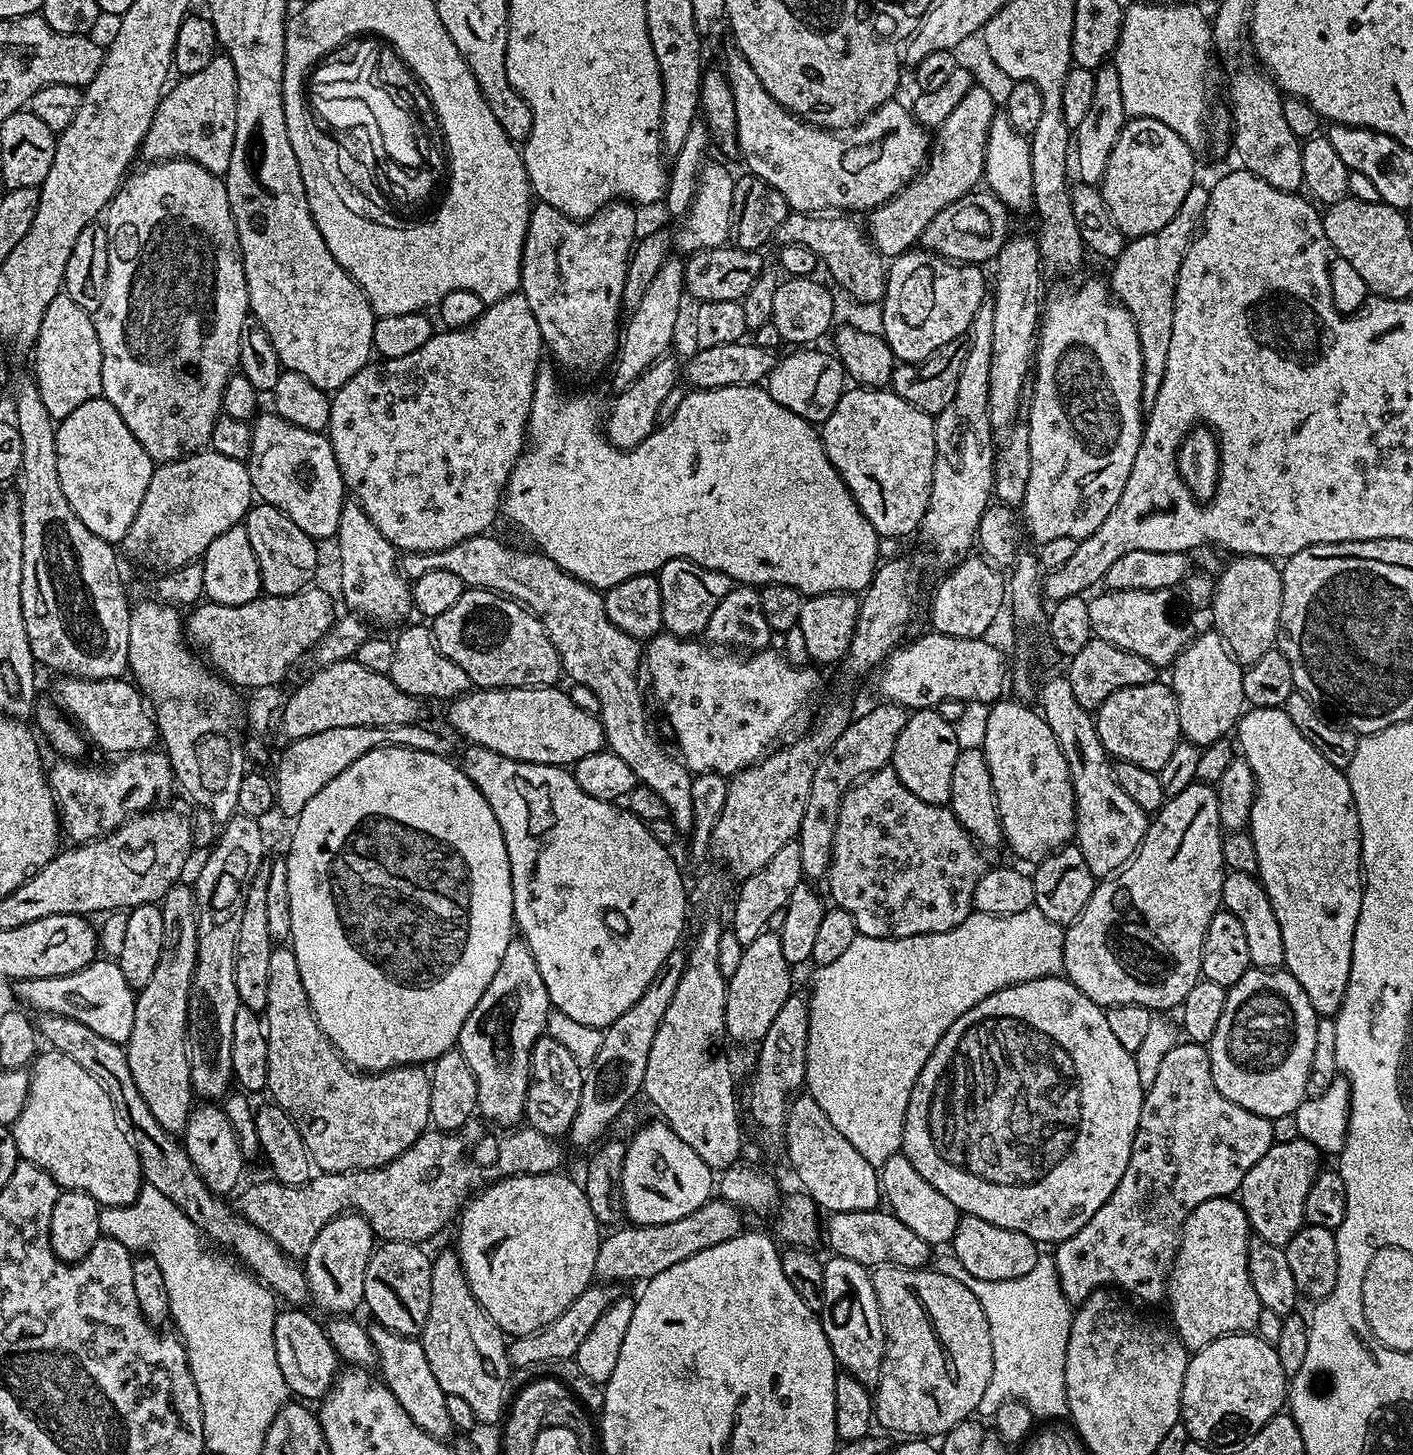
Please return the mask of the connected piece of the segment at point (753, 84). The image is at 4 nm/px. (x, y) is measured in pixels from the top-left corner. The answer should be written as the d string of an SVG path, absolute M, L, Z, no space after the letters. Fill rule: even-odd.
M729 50L724 60L728 63L728 85L734 94L736 146L739 155L744 155L744 164L748 167L745 169L751 175L762 178L762 182L770 182L770 186L774 186L774 190L786 198L791 211L864 214L897 196L905 184L923 169L930 155L930 132L915 119L907 103L899 104L899 99L893 98L860 121L857 127L847 130L818 128L815 124L805 124L800 117L774 102L774 98L766 94L766 86L758 82L758 74L754 74L750 62L746 62L741 52Z

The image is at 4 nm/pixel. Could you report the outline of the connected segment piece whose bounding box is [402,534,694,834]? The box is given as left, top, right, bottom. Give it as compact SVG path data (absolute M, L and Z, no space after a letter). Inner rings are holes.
M485 534L482 536L475 536L474 538L466 538L462 542L458 542L454 546L450 546L446 550L442 550L441 552L410 552L407 553L403 557L402 560L402 571L407 577L409 581L417 580L418 578L422 578L422 574L430 574L430 570L450 570L450 574L458 574L458 578L462 578L462 582L468 588L485 588L487 592L499 592L501 596L508 597L509 600L517 601L524 605L525 608L528 609L532 615L539 618L542 622L542 626L546 630L546 634L550 638L550 642L554 642L554 650L558 650L558 654L560 655L560 666L565 677L569 676L569 681L572 684L581 684L582 686L586 686L587 690L592 690L594 694L597 695L598 702L600 703L599 710L599 718L600 722L604 728L604 739L609 751L612 751L630 768L633 770L637 781L643 786L646 787L654 793L658 794L660 798L662 798L662 802L664 802L667 806L669 819L674 822L674 826L678 829L682 834L688 834L692 830L692 822L693 822L693 810L692 810L692 781L694 779L693 773L688 771L688 768L685 767L683 761L678 759L673 753L672 755L665 750L665 748L654 738L649 726L648 720L646 718L646 710L644 708L644 696L646 700L646 694L644 694L641 688L638 686L638 676L642 674L642 667L644 664L644 648L641 644L641 641L636 640L632 636L626 634L622 630L618 630L616 626L612 622L610 622L609 615L606 614L606 606L604 605L604 597L601 595L599 591L595 588L591 588L590 585L584 584L578 578L574 578L570 575L569 572L563 572L562 569L557 566L557 564L550 559L550 557L544 555L543 552L539 550L531 550L532 552L522 552L518 548L510 548L508 545L503 544L500 540L495 540L492 537L492 534Z

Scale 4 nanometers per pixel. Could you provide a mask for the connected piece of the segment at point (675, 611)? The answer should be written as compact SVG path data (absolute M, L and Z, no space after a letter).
M671 560L660 567L658 573L662 590L663 631L669 636L696 638L704 633L718 607L718 602L731 592L734 581L716 568L703 568L692 560Z

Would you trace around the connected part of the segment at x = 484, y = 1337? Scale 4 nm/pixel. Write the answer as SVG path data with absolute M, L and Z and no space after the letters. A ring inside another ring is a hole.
M455 1251L435 1253L430 1274L430 1314L422 1333L426 1362L447 1396L457 1396L474 1410L481 1425L501 1423L506 1412L506 1382L510 1365L506 1333L482 1310L468 1285Z

